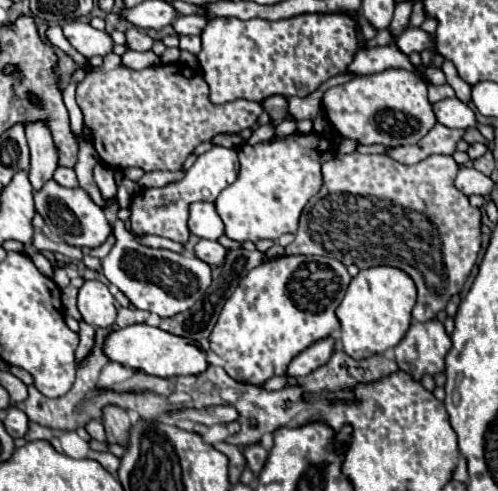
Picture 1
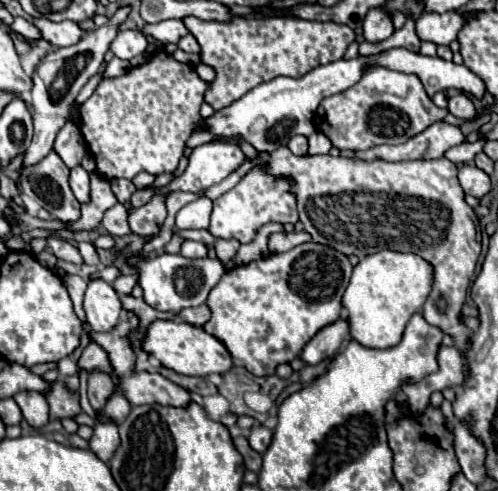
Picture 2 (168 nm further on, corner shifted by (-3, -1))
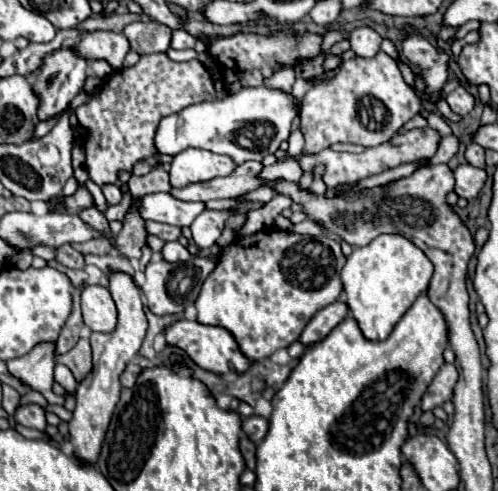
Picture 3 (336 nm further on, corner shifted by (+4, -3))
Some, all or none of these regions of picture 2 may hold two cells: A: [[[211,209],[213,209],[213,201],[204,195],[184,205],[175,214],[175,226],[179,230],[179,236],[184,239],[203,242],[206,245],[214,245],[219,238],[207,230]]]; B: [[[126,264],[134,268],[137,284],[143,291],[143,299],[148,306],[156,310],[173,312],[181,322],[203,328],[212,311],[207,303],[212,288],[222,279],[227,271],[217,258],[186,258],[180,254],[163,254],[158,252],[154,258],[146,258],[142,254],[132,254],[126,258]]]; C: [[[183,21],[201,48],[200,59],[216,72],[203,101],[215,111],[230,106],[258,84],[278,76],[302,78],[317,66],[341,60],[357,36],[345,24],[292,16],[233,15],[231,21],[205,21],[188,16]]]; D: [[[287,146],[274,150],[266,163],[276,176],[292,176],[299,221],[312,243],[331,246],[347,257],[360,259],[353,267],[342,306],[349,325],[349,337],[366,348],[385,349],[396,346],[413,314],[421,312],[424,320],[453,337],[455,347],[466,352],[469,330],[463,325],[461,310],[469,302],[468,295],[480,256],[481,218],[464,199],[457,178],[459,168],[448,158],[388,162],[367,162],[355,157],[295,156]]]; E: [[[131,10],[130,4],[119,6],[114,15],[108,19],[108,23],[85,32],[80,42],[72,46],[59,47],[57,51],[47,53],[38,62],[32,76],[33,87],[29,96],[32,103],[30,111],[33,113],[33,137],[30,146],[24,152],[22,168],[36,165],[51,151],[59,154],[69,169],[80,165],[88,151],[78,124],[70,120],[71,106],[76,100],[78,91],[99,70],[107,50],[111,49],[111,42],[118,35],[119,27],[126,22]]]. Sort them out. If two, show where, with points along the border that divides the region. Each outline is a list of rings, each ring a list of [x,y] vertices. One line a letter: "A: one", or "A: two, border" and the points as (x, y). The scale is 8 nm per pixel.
A: two, border (179, 230), (193, 229), (206, 230)
B: two, border (206, 303), (183, 308), (176, 314)
C: one
D: two, border (360, 259), (382, 249), (419, 255), (432, 269), (430, 290), (421, 311)
E: two, border (69, 118), (55, 135), (51, 145), (52, 150)

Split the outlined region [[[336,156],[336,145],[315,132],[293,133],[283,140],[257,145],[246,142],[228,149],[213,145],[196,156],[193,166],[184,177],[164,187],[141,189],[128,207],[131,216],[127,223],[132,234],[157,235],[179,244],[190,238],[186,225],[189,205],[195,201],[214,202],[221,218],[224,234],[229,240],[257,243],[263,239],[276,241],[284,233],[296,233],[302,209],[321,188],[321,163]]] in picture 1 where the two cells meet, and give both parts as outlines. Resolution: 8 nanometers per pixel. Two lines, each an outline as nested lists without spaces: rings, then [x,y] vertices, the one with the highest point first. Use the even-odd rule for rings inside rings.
[[[309,132],[252,146],[245,142],[237,150],[240,164],[237,179],[214,201],[224,234],[241,244],[263,239],[275,242],[284,233],[296,233],[302,209],[321,188],[321,163],[336,156],[336,145],[318,133]]]
[[[213,145],[208,151],[196,156],[193,166],[184,172],[184,177],[164,187],[141,189],[128,207],[131,216],[127,223],[132,234],[157,235],[166,237],[179,244],[185,244],[190,238],[190,231],[186,225],[189,218],[189,205],[195,201],[214,202],[219,193],[234,183],[240,169],[238,150]]]

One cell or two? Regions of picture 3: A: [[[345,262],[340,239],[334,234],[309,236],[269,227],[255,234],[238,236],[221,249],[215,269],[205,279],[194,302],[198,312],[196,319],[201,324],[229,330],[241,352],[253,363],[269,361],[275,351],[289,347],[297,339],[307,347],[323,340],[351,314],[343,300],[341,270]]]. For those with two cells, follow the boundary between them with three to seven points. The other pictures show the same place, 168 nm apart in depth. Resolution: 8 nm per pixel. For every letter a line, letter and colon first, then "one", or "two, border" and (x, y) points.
A: two, border (342, 298), (340, 297), (321, 307), (308, 320), (298, 338)

